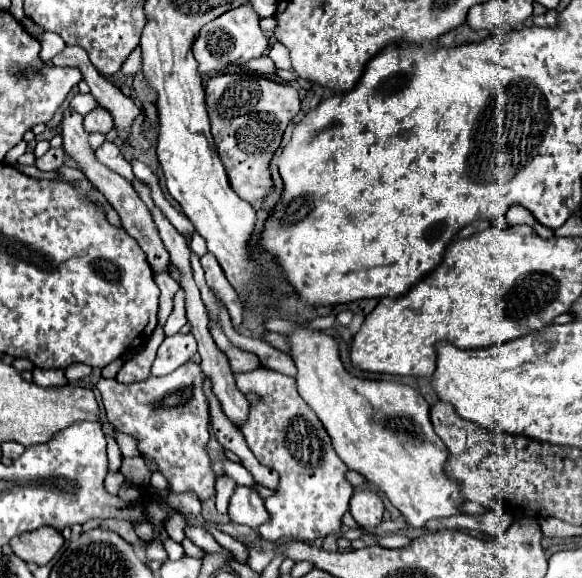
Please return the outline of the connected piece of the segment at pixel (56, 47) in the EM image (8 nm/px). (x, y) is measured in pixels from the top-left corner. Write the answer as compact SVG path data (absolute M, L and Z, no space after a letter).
M42 31L38 35L38 41L40 41L40 47L42 47L40 57L54 57L66 47L66 43L52 31Z

